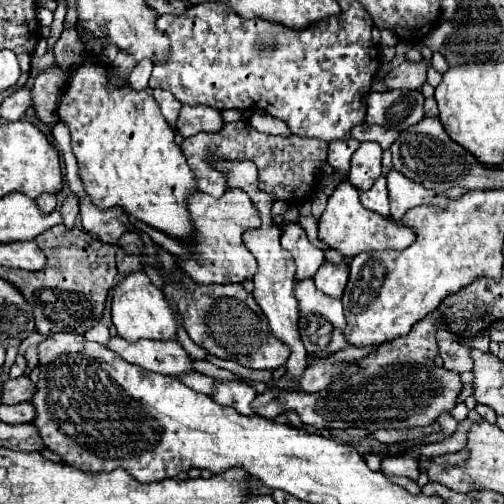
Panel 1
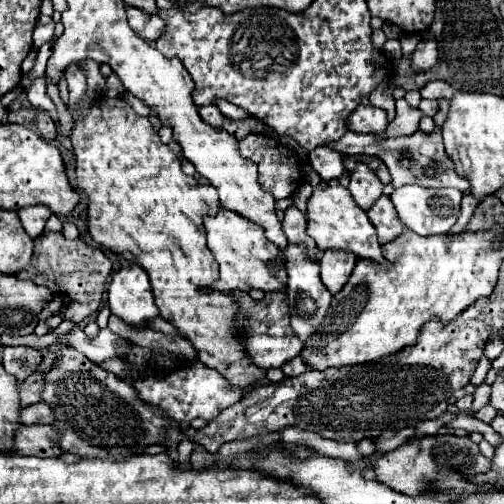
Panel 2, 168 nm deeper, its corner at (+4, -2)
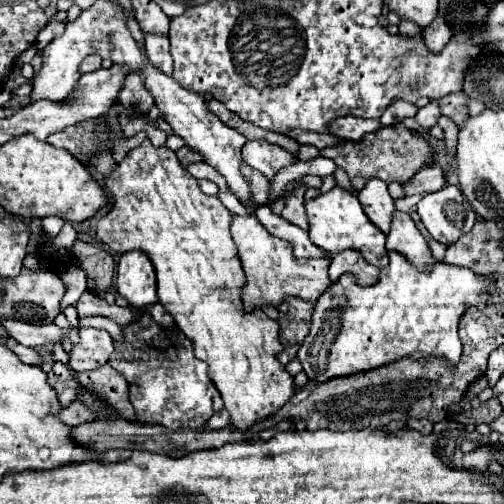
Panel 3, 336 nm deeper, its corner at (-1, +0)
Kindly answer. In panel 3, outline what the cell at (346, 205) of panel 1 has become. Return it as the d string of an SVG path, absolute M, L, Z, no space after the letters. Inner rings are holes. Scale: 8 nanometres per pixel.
M334 187L328 193L320 193L318 197L306 201L306 213L308 213L308 223L310 223L310 241L328 251L328 253L340 253L344 249L358 249L366 261L378 269L388 267L388 257L386 257L386 249L384 249L384 233L380 229L376 229L374 223L370 223L370 219L366 217L366 213L362 211L362 205L358 201L358 197L342 187Z

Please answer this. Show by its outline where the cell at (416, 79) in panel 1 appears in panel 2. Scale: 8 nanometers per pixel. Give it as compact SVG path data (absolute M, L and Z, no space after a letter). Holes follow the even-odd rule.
M421 39L415 53L413 53L413 71L427 71L437 63L437 47L435 39Z

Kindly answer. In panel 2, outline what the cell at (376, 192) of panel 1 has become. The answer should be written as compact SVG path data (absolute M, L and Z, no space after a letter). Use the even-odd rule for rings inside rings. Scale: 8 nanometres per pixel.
M381 195L377 199L377 203L367 211L367 217L375 225L375 229L379 233L379 243L381 245L397 239L407 229L399 221L399 215L395 215L395 207L393 207L391 199L385 197L385 195Z

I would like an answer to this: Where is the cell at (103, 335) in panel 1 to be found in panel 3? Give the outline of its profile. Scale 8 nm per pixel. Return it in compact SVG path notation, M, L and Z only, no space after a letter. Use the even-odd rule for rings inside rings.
M80 327L80 345L72 347L70 365L74 371L92 371L102 367L114 351L112 337L102 329Z

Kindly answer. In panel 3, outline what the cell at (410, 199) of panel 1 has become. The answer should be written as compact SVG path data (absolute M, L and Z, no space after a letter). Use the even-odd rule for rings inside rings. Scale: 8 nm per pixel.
M446 185L440 191L426 193L416 211L428 233L446 245L458 241L460 235L468 233L476 221L472 205L456 185Z

